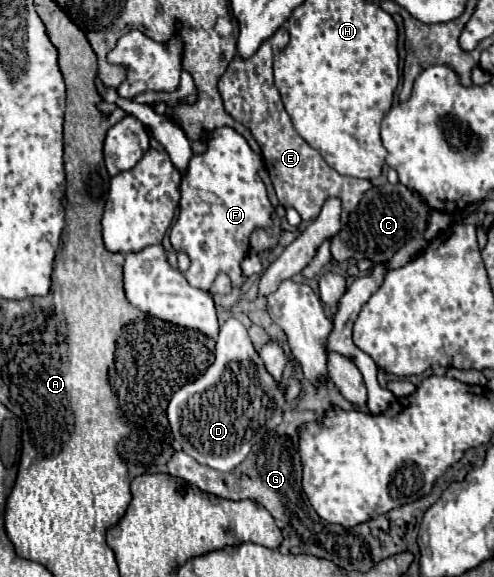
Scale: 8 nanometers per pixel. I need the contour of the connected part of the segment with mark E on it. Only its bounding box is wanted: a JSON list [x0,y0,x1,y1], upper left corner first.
[219,27,371,225]

